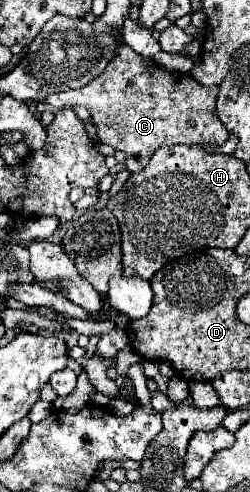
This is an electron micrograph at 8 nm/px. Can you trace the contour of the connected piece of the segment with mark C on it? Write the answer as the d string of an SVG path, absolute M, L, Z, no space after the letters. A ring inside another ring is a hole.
M122 45L114 63L100 77L80 89L48 95L44 103L56 109L84 105L98 129L98 139L122 151L126 155L124 169L136 173L164 145L222 145L228 139L228 131L214 115L216 95L218 87L200 85L188 73L168 71L152 59L140 57L128 45Z

